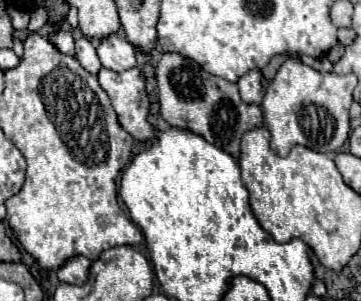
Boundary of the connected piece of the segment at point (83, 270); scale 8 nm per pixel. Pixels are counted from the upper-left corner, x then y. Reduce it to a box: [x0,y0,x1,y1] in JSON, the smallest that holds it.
[57,255,91,283]

